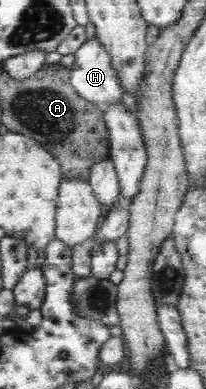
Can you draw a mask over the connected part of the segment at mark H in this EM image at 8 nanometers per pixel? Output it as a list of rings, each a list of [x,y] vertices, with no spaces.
[[[96,36],[83,44],[76,53],[72,83],[77,92],[107,112],[113,104],[121,104],[125,94],[120,70],[105,44]]]

